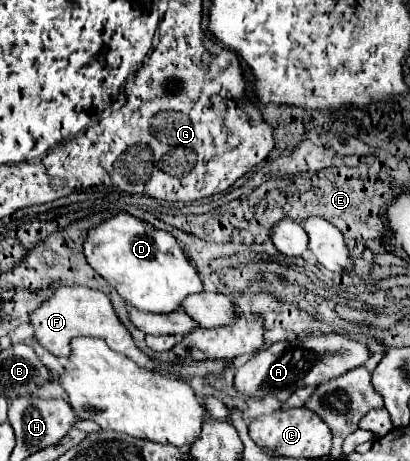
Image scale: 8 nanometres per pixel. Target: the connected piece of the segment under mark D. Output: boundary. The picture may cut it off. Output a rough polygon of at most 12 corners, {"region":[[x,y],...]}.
{"region":[[130,214],[92,228],[88,264],[128,304],[202,292],[178,240]]}

